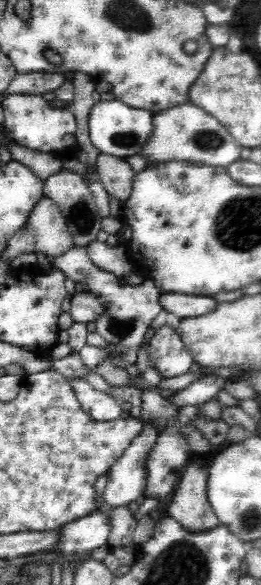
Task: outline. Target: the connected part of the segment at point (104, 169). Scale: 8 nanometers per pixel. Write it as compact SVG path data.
M100 154L97 159L98 175L108 195L122 204L128 201L134 181L134 171L126 160Z

